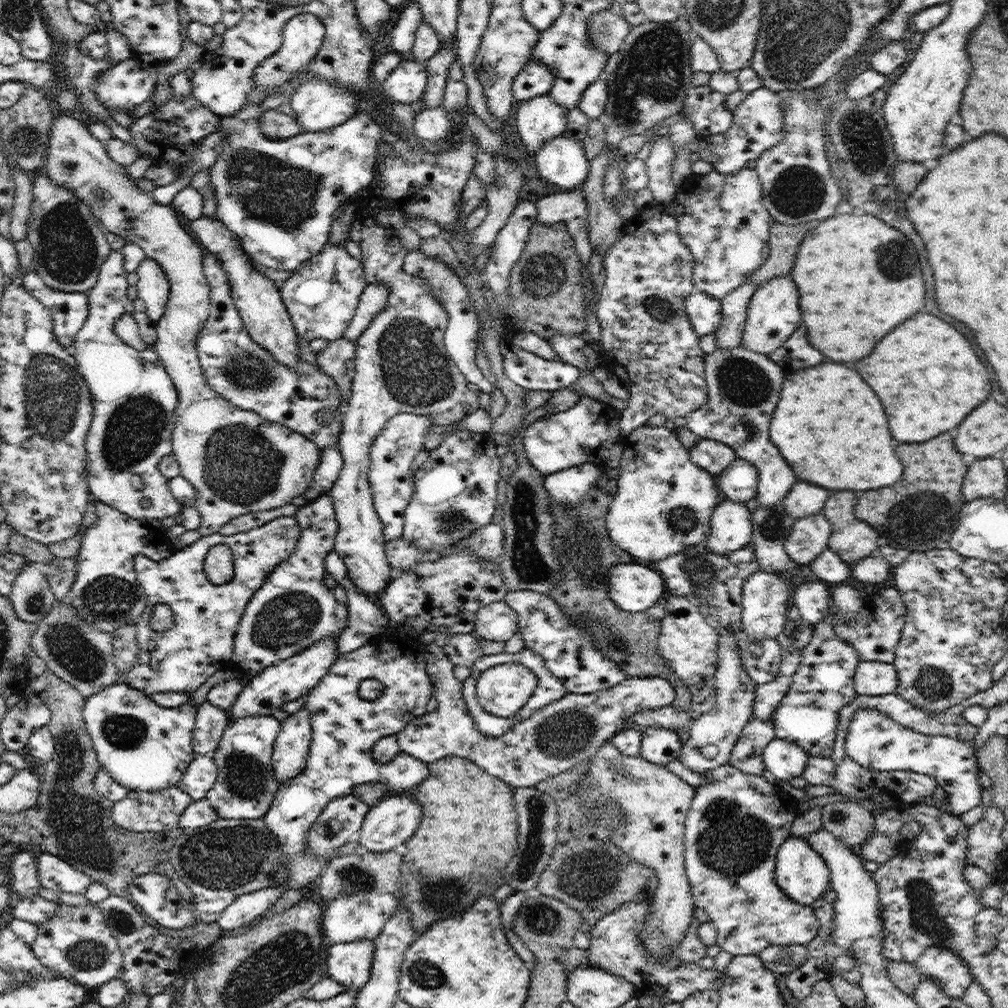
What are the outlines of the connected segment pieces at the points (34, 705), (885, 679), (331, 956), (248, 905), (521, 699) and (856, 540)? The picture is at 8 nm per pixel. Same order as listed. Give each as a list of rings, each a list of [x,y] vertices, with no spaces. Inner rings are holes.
[[[20,693],[20,700],[5,714],[1,722],[1,739],[7,750],[27,748],[32,731],[47,725],[51,710],[39,696]]]
[[[860,661],[853,681],[857,694],[868,696],[895,693],[899,683],[893,663],[880,661]]]
[[[368,938],[352,942],[332,943],[326,952],[327,975],[344,985],[346,992],[354,997],[360,988],[368,983],[374,951],[375,942]]]
[[[285,881],[276,887],[241,894],[231,906],[224,910],[217,923],[224,932],[227,932],[260,918],[280,899],[286,886]]]
[[[520,663],[497,664],[476,680],[476,696],[486,712],[497,717],[516,715],[538,687],[538,676]]]
[[[828,490],[824,506],[826,518],[832,522],[828,547],[850,566],[877,553],[878,532],[854,516],[856,494],[850,490]]]

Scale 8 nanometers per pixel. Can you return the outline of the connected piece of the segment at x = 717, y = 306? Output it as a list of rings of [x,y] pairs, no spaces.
[[[694,290],[686,297],[684,306],[698,337],[716,332],[722,321],[721,302],[702,291]]]

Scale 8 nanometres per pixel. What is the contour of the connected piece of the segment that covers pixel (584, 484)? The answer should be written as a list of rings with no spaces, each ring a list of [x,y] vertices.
[[[586,462],[580,466],[554,472],[544,477],[544,488],[551,501],[562,504],[578,504],[587,496],[594,482],[602,476],[603,466]]]

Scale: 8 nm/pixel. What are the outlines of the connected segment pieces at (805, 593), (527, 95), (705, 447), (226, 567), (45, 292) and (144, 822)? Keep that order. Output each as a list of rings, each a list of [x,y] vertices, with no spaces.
[[[806,581],[794,589],[794,604],[800,616],[811,625],[832,614],[831,585],[824,581]]]
[[[530,59],[512,82],[514,100],[522,101],[548,93],[554,84],[554,72],[542,61]]]
[[[702,438],[694,443],[689,450],[692,462],[717,477],[734,459],[737,454],[728,445],[710,438]]]
[[[228,544],[210,547],[204,559],[204,573],[212,584],[226,584],[234,575],[233,554]]]
[[[34,267],[22,275],[22,288],[27,290],[50,309],[53,330],[58,342],[66,349],[72,349],[77,332],[84,326],[88,316],[88,295],[86,292],[60,291],[44,283]]]
[[[175,786],[154,791],[132,790],[129,796],[114,803],[114,822],[126,830],[169,834],[172,829],[179,827],[180,817],[192,801],[190,795]]]

